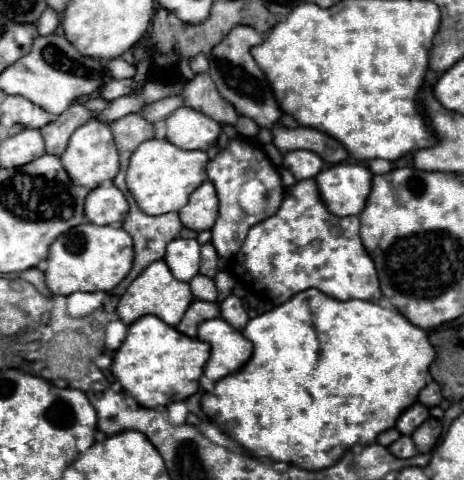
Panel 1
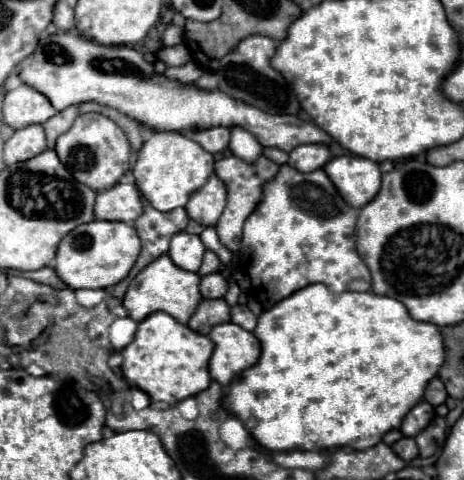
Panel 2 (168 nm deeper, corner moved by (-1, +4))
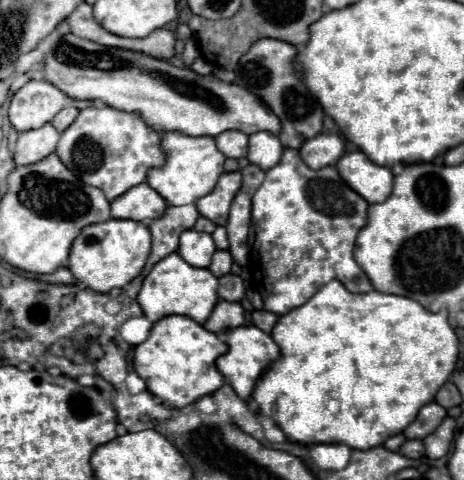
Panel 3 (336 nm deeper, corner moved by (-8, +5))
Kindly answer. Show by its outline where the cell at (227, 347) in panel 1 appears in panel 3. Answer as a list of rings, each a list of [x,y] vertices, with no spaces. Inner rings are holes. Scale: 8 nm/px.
[[[238,326],[238,328],[230,328],[224,334],[224,342],[228,344],[228,352],[222,354],[216,360],[216,368],[224,374],[226,382],[236,390],[236,394],[240,398],[248,398],[256,378],[268,368],[270,362],[274,362],[280,354],[280,348],[276,346],[276,342],[270,338],[270,334],[262,332],[256,326]]]

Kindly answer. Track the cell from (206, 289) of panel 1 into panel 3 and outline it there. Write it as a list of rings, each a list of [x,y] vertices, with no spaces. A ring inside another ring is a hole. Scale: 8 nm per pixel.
[[[226,274],[218,280],[218,296],[228,302],[240,302],[244,296],[244,284],[240,276]]]

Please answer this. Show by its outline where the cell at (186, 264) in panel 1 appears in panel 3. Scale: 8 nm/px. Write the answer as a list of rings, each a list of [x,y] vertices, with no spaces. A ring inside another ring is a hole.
[[[188,230],[180,236],[180,248],[178,254],[196,268],[206,268],[212,260],[212,254],[216,252],[216,246],[212,242],[212,236],[198,230]]]

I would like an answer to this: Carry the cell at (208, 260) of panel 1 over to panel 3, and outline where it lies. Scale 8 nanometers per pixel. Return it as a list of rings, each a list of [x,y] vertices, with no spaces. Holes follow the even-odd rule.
[[[216,250],[214,256],[212,256],[212,264],[208,266],[208,270],[214,274],[214,276],[224,276],[230,272],[230,266],[232,266],[232,256],[230,252],[226,250]]]

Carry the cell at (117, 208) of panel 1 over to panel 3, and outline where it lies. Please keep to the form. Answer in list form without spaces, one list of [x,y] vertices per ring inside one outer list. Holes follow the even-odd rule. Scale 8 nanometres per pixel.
[[[146,182],[130,188],[122,196],[110,202],[112,218],[122,218],[122,220],[154,220],[156,216],[162,216],[166,208],[164,198],[152,190]]]

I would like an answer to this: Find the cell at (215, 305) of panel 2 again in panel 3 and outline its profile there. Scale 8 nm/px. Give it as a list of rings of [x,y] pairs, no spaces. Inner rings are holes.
[[[218,300],[218,304],[214,306],[208,322],[204,324],[204,328],[208,332],[214,334],[222,334],[228,328],[236,328],[244,324],[244,310],[238,302],[226,302],[226,300]]]

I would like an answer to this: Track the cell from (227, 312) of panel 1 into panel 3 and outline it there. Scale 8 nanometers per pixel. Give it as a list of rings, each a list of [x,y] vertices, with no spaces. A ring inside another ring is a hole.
[[[254,310],[254,312],[252,312],[252,322],[254,322],[254,326],[258,326],[262,332],[270,332],[272,326],[276,324],[276,320],[278,320],[278,316],[272,314],[272,312],[268,312],[268,310]]]

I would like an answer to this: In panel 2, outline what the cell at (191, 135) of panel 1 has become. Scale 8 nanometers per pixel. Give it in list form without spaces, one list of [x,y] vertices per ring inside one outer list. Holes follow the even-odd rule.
[[[213,127],[213,129],[191,133],[191,139],[197,141],[209,153],[223,153],[229,147],[231,131],[227,127]]]

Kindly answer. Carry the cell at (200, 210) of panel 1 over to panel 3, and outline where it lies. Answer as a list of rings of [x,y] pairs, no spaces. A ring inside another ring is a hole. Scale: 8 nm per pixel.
[[[224,172],[224,174],[218,178],[216,188],[214,188],[208,196],[204,196],[204,198],[200,198],[200,200],[196,202],[198,212],[200,212],[204,218],[212,220],[214,224],[224,226],[226,220],[228,220],[230,204],[232,204],[232,200],[234,200],[240,184],[242,184],[242,174],[240,174],[240,172]]]

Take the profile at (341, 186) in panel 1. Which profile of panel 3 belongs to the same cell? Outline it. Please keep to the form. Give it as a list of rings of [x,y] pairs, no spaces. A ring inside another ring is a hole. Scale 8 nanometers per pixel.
[[[348,152],[336,164],[346,184],[358,192],[368,204],[384,202],[392,192],[392,172],[364,156],[364,152]]]

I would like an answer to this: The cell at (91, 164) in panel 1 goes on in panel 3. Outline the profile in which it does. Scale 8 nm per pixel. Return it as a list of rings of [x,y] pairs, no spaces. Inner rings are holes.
[[[110,106],[80,110],[78,118],[62,132],[56,154],[70,172],[80,176],[84,184],[100,188],[108,200],[114,200],[132,186],[144,182],[148,168],[162,166],[166,160],[160,150],[160,134],[154,128],[146,126],[140,116]]]

